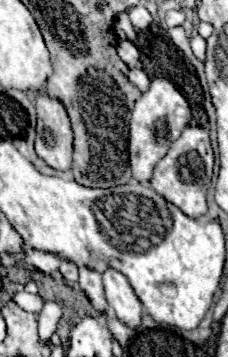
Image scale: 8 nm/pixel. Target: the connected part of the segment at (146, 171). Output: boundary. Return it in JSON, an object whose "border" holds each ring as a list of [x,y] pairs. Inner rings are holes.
{"border":[[[164,76],[152,78],[150,88],[136,100],[130,120],[130,140],[128,140],[130,168],[138,182],[148,182],[152,178],[156,162],[168,152],[170,144],[180,136],[188,120],[190,120],[190,106],[188,100],[182,96],[182,92],[176,88],[176,84]]]}

